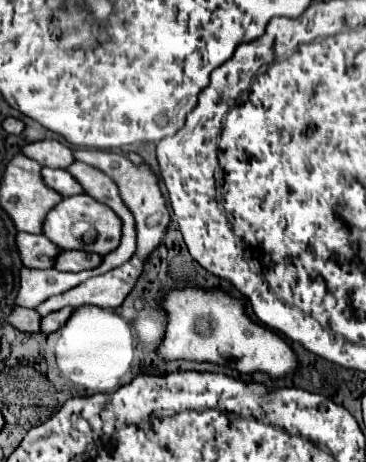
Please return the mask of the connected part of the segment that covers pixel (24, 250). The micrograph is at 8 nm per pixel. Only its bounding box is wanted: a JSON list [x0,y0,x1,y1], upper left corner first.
[17,233,63,269]

